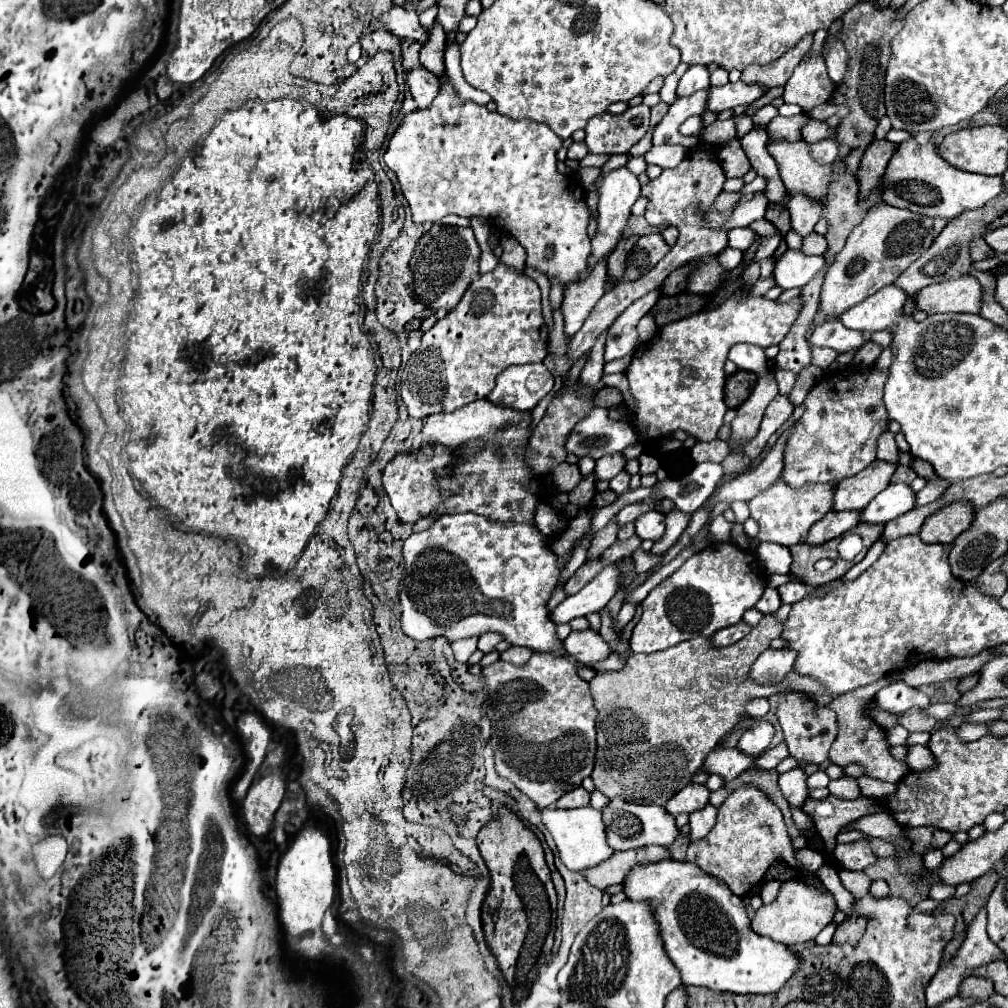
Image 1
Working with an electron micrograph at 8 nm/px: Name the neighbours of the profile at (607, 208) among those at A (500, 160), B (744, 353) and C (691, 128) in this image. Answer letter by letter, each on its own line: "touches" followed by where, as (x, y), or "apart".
A: touches (588, 260)
B: apart
C: apart

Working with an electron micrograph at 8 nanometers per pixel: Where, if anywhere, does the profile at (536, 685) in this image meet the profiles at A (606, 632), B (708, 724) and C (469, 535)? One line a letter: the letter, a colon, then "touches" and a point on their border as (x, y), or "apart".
A: apart
B: touches (595, 727)
C: touches (550, 653)

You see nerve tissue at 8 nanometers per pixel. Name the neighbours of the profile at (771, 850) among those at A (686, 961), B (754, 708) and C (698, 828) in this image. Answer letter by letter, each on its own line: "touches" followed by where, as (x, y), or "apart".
A: touches (714, 877)
B: apart
C: touches (710, 828)

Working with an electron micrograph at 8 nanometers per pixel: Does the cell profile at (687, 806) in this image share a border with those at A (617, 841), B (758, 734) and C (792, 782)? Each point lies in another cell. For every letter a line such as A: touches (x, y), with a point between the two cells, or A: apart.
A: touches (668, 812)
B: apart
C: apart

